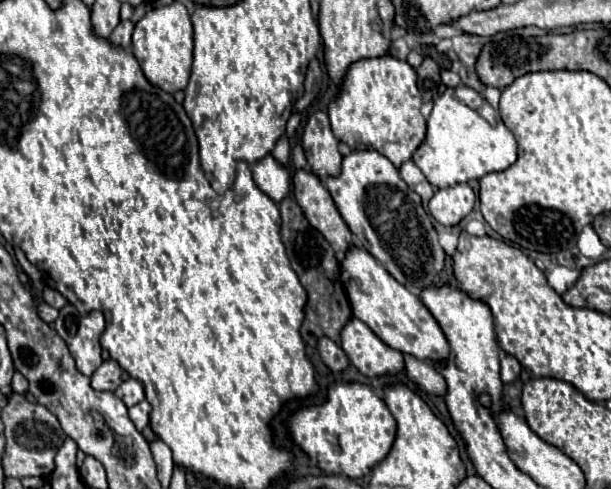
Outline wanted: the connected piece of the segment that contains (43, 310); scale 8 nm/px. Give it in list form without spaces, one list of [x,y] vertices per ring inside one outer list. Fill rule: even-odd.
[[[41,303],[41,305],[37,307],[37,311],[39,311],[39,317],[41,317],[45,323],[53,323],[53,321],[57,319],[57,315],[59,315],[59,311],[57,311],[55,307],[47,305],[47,303]]]

